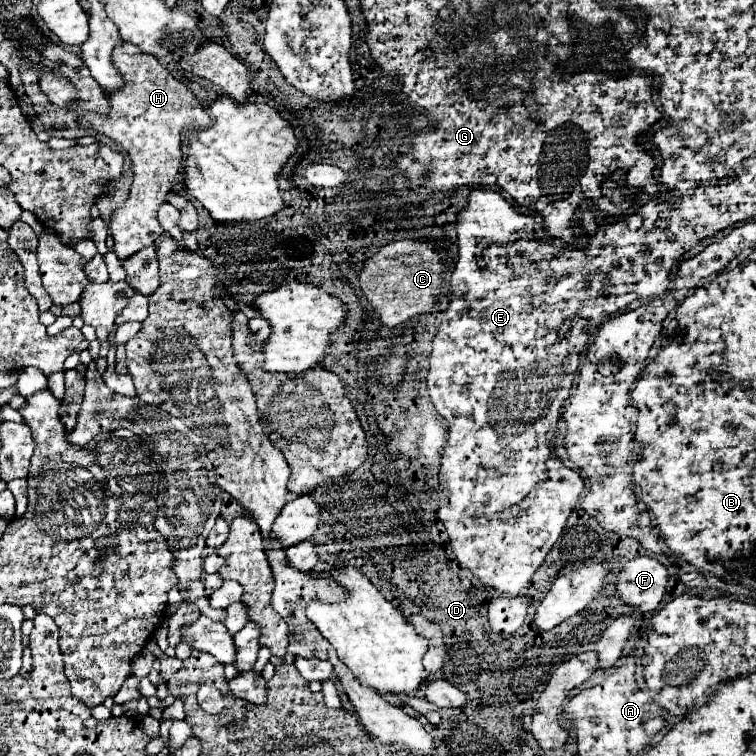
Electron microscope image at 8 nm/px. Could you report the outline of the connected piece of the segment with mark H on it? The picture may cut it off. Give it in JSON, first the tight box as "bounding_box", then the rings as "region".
{"bounding_box":[81,43,209,261],"region":[[[121,43],[113,51],[113,61],[125,77],[125,89],[109,95],[111,113],[99,117],[97,113],[87,113],[81,121],[83,129],[95,129],[115,143],[119,143],[133,161],[135,179],[131,185],[129,199],[121,209],[111,215],[109,229],[115,237],[115,255],[119,261],[129,259],[143,247],[153,245],[163,229],[157,221],[157,209],[171,191],[173,181],[183,171],[181,157],[181,129],[195,129],[209,125],[207,111],[197,103],[189,87],[177,81],[155,57],[143,53],[133,43]]]}

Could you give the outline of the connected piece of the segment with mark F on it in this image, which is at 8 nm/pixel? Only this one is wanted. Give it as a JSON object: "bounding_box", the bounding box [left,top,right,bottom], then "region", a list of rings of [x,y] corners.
{"bounding_box":[615,557,667,613],"region":[[[635,557],[625,563],[615,579],[621,603],[641,613],[651,613],[661,603],[667,585],[667,569],[653,557]]]}

